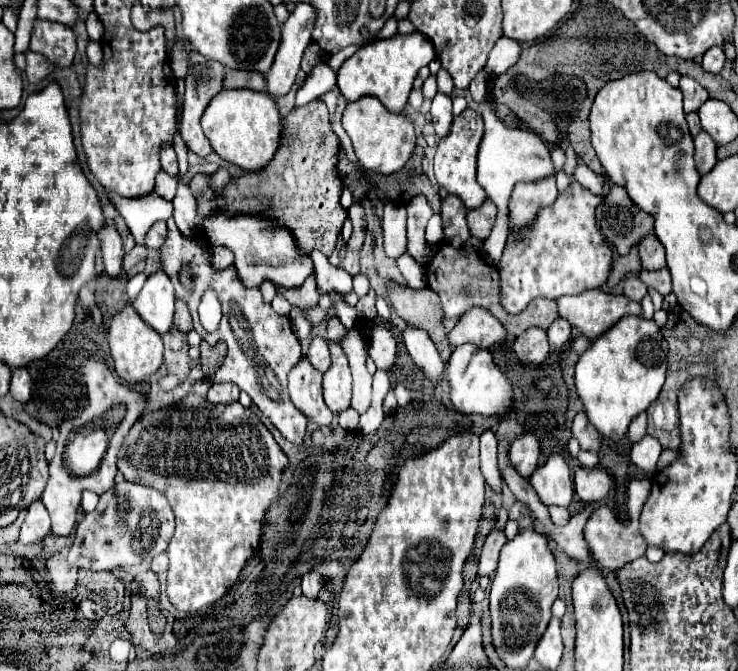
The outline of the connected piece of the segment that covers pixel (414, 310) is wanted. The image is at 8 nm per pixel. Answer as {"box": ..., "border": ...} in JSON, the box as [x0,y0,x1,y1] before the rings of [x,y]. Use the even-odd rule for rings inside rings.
{"box":[388,287,452,361],"border":[[[392,287],[388,295],[388,303],[396,309],[398,317],[402,317],[406,323],[426,329],[434,339],[440,357],[444,361],[450,359],[452,347],[448,345],[448,333],[444,329],[444,313],[440,307],[440,297],[432,289]]]}

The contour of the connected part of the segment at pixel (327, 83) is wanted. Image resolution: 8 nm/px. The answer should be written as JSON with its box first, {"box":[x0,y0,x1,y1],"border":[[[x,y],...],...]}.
{"box":[296,63,336,105],"border":[[[318,63],[306,77],[304,85],[298,89],[296,93],[296,105],[306,105],[312,99],[318,99],[320,95],[324,95],[326,91],[336,89],[336,73],[324,65]]]}

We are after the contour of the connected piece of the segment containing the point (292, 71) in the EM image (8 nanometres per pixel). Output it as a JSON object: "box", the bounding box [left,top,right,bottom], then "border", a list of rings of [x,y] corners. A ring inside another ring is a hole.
{"box":[266,3,314,97],"border":[[[296,3],[296,9],[288,17],[288,23],[282,25],[282,47],[278,49],[278,55],[274,59],[274,67],[266,73],[266,91],[272,97],[284,97],[296,83],[296,75],[300,71],[300,61],[306,45],[310,39],[310,27],[314,27],[314,9],[308,3]]]}

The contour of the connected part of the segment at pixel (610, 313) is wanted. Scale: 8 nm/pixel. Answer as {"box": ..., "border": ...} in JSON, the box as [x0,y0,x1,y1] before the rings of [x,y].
{"box":[556,289,642,341],"border":[[[590,289],[576,297],[560,297],[556,303],[560,317],[566,317],[572,327],[592,341],[606,333],[624,315],[642,315],[640,303],[600,289]]]}

